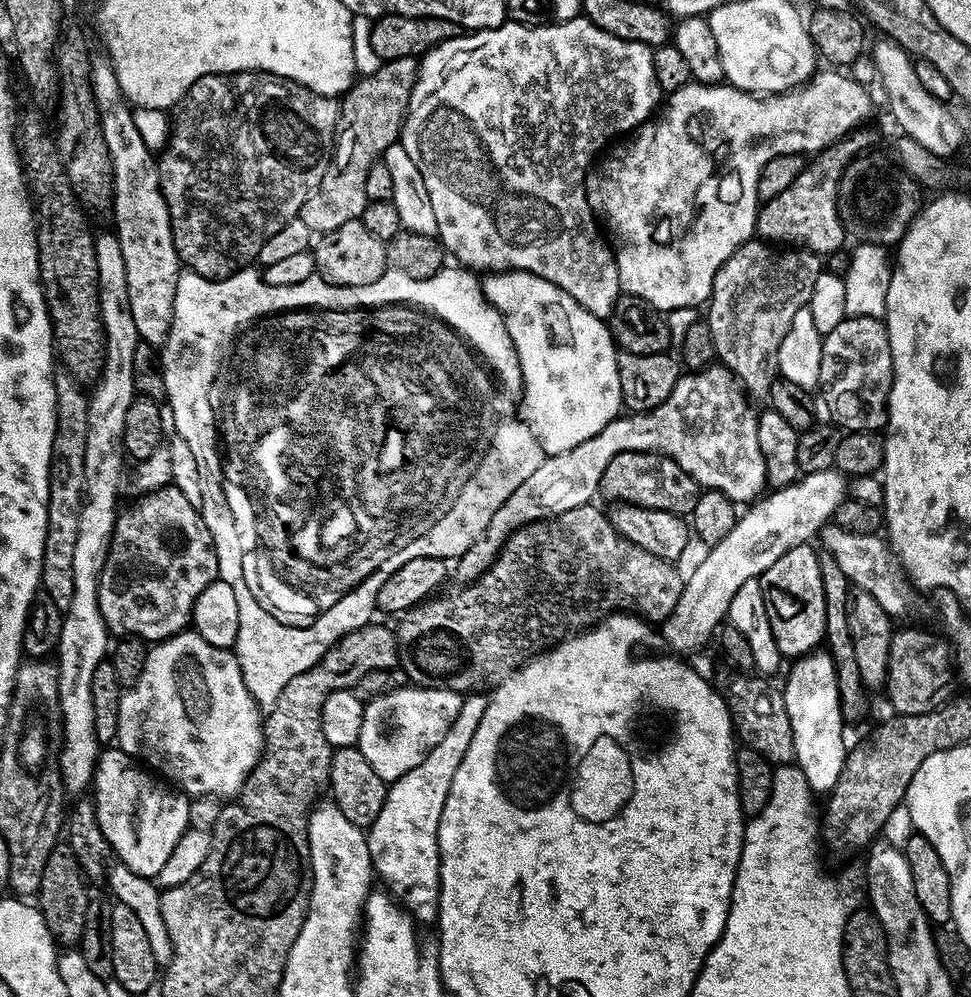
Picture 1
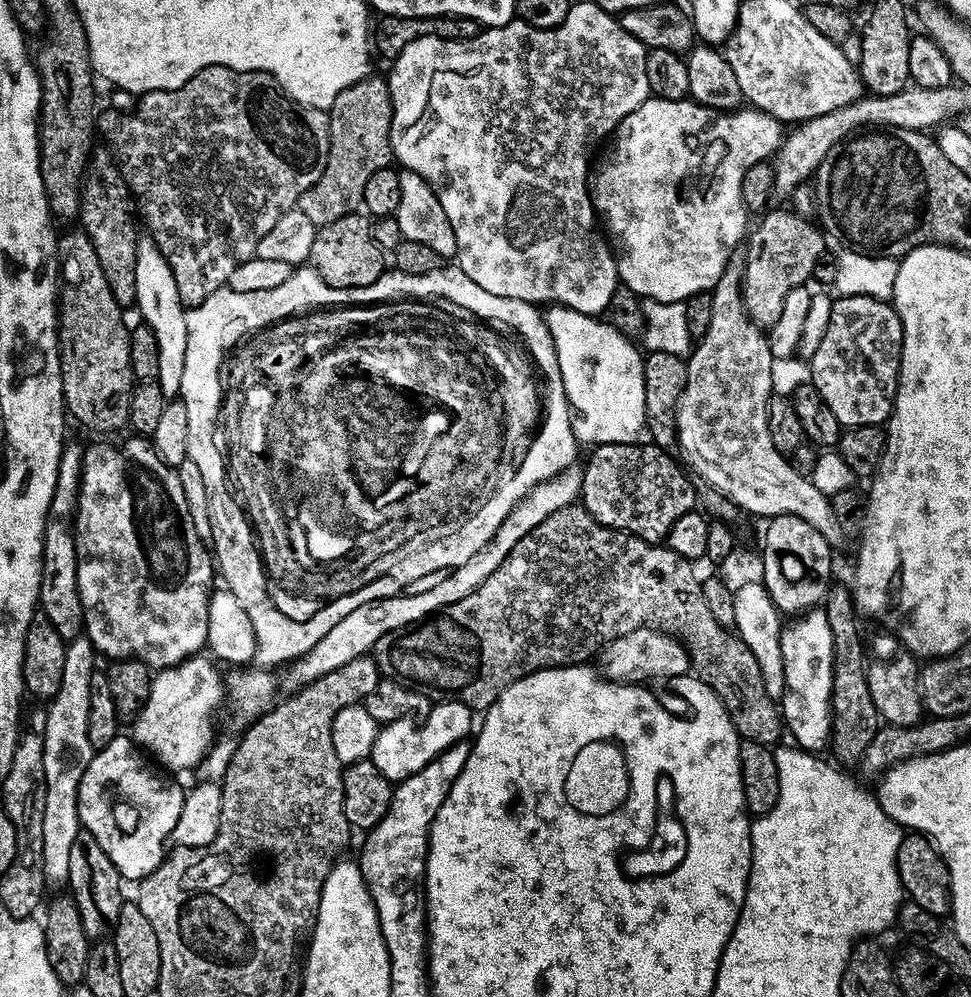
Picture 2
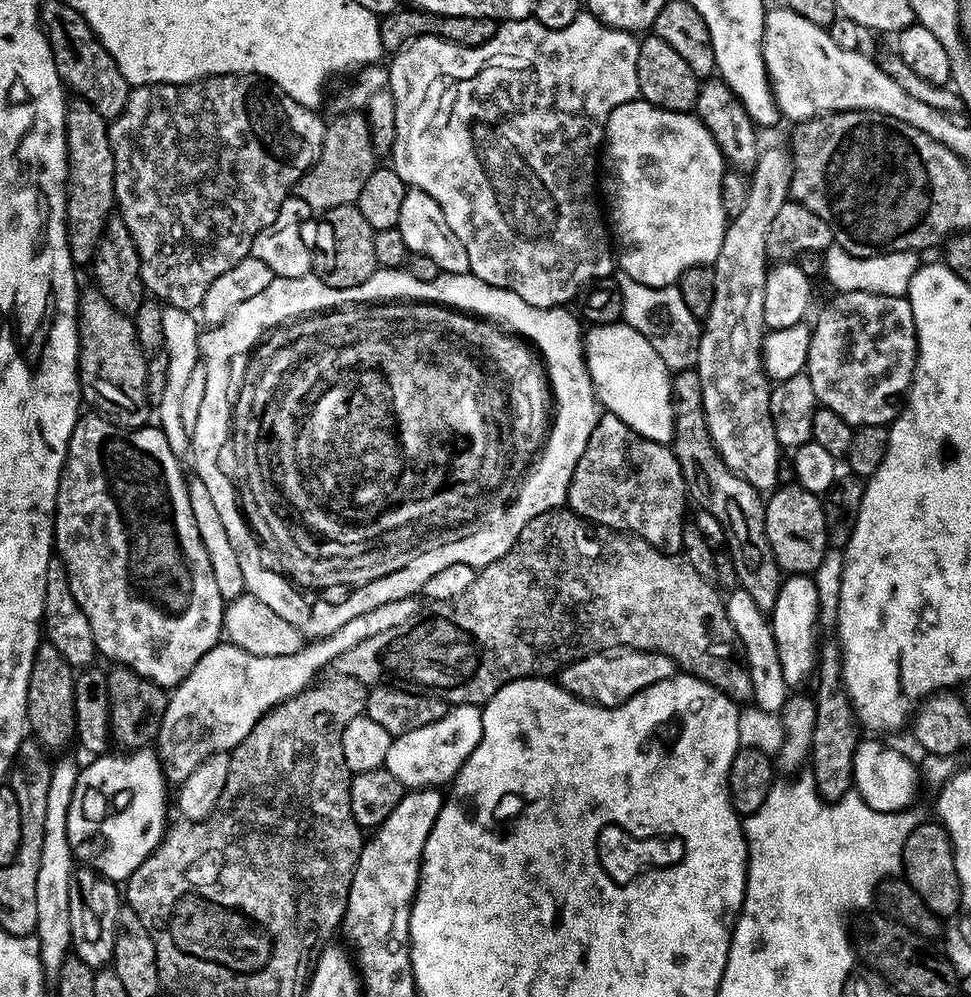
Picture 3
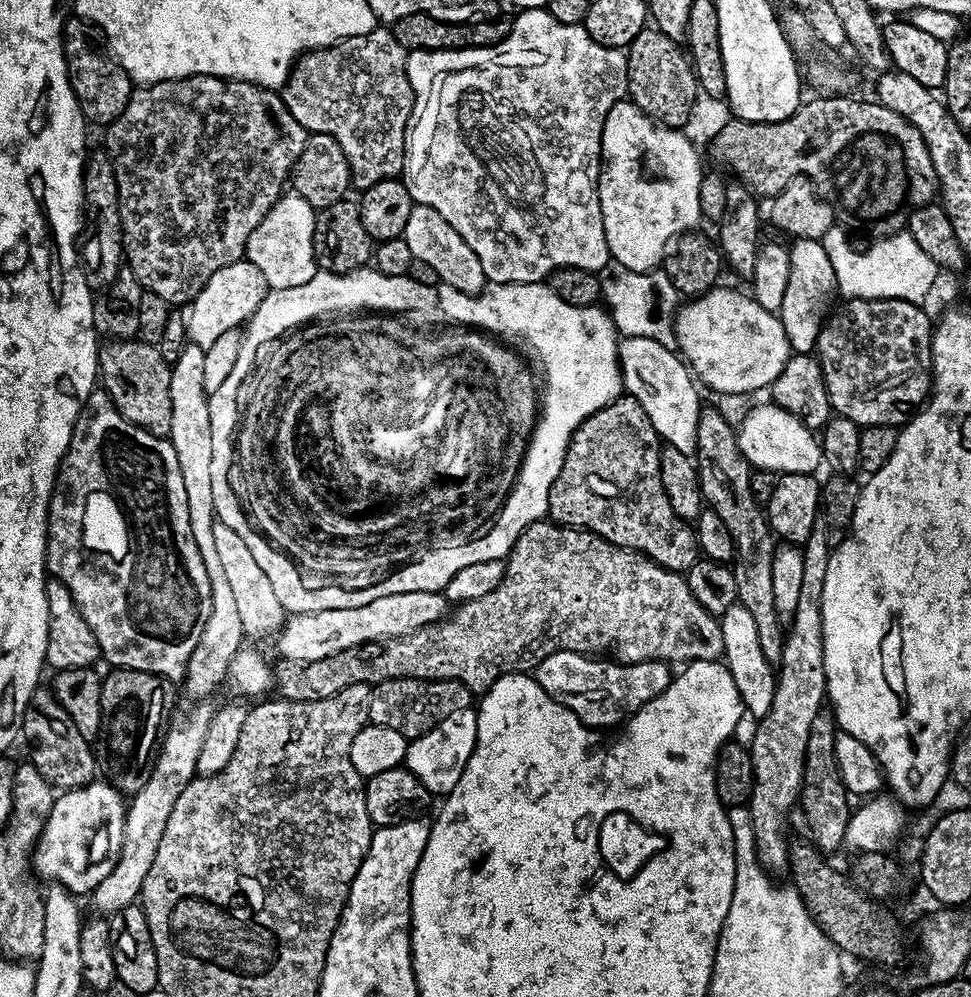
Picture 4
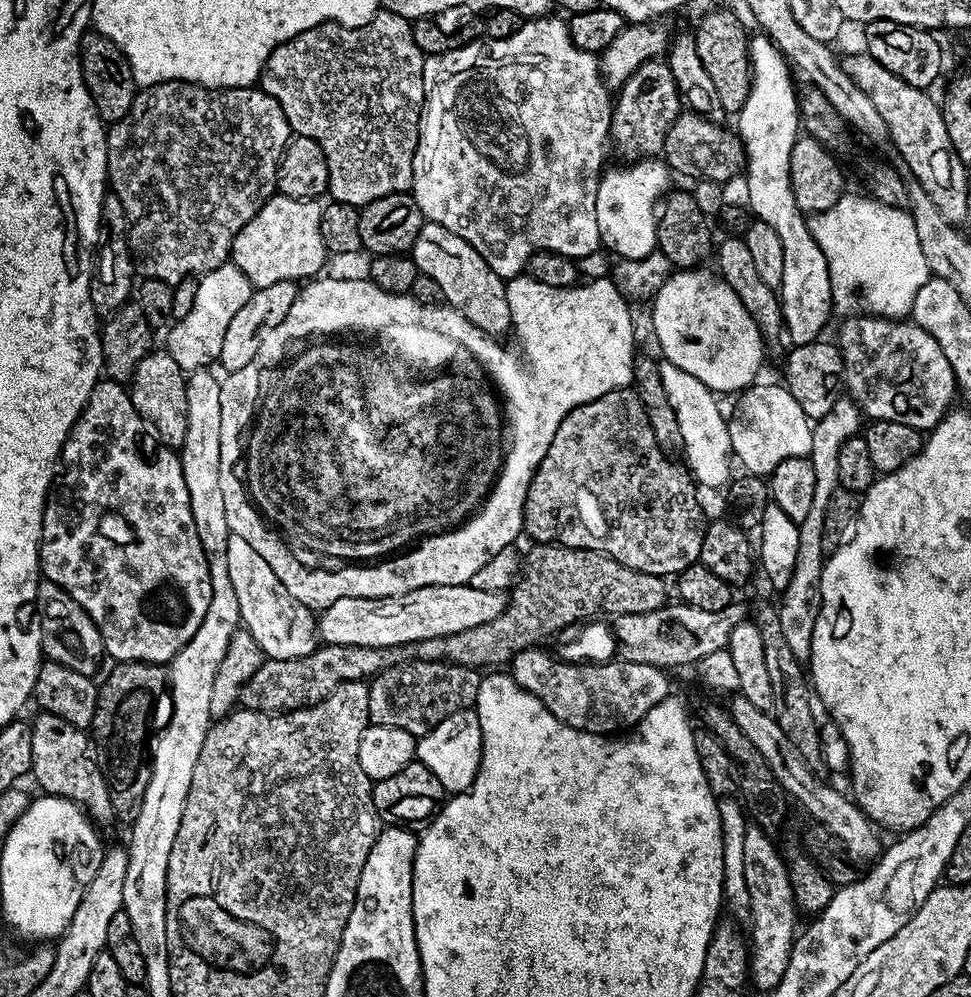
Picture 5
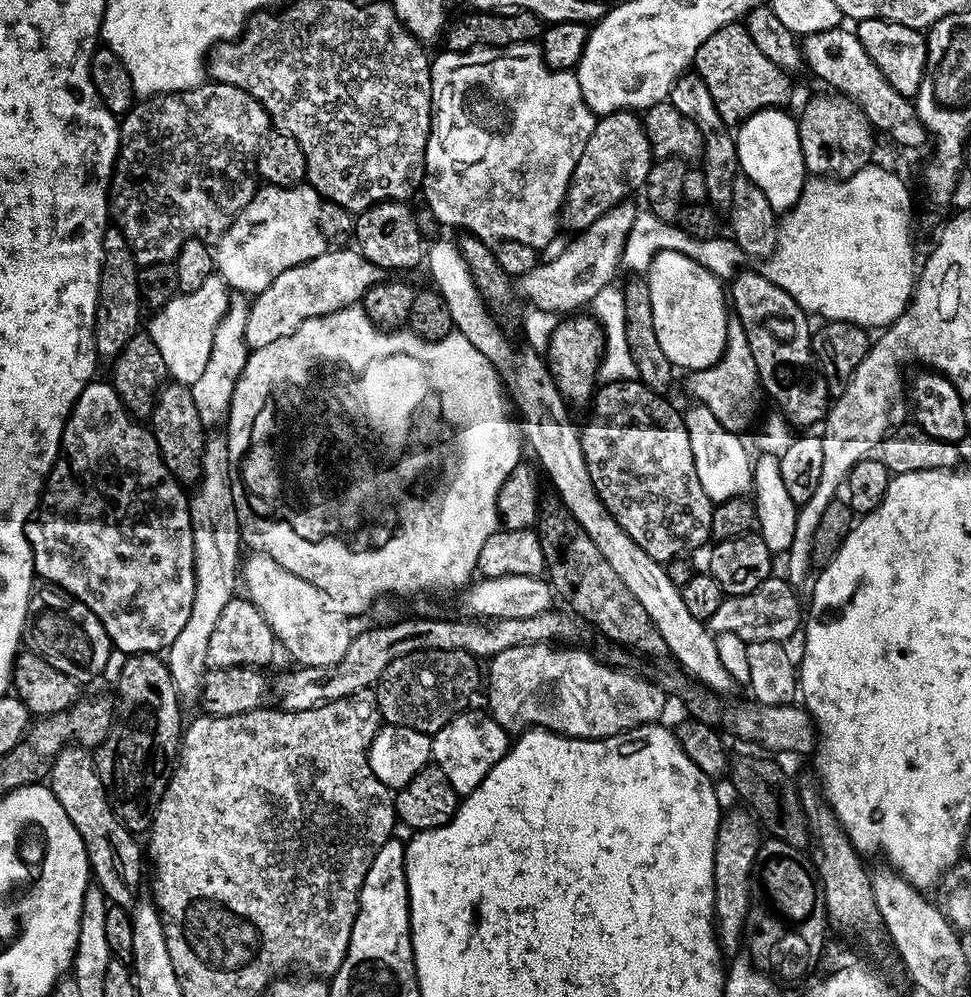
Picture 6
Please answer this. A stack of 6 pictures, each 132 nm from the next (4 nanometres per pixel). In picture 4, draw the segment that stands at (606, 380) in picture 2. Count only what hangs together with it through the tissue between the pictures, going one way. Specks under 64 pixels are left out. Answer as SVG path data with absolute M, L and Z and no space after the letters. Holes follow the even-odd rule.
M629 336L619 341L618 359L622 369L623 391L629 396L637 397L653 421L658 422L661 429L668 428L673 441L695 441L702 402L696 393L698 384L689 365L666 345L637 336Z

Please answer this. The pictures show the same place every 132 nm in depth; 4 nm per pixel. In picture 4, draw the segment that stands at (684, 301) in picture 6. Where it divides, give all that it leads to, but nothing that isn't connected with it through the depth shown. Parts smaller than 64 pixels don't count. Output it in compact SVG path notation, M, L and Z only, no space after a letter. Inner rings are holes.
M714 286L677 311L677 347L697 379L722 394L767 389L792 355L785 327L777 313L766 310L751 295L720 287Z

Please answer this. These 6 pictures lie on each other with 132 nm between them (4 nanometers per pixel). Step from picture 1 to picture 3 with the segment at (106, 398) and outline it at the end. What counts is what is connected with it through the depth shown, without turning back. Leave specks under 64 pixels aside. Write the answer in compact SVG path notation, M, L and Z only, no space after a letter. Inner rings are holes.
M56 760L50 774L50 791L46 797L44 829L42 830L42 862L38 866L38 882L34 882L34 894L38 901L38 926L35 937L40 942L40 961L44 975L55 978L62 970L64 959L69 956L72 946L70 934L70 878L74 871L72 847L68 841L67 822L70 802L74 794L80 768L72 760Z

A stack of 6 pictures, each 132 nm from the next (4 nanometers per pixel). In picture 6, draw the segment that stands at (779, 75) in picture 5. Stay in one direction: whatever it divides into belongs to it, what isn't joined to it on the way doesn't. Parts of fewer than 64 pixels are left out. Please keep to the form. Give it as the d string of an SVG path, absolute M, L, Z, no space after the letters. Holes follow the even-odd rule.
M783 107L761 108L747 116L744 123L735 129L736 153L740 163L739 171L747 176L778 213L787 213L800 200L806 179L806 169L802 158L800 135L796 125L797 117Z

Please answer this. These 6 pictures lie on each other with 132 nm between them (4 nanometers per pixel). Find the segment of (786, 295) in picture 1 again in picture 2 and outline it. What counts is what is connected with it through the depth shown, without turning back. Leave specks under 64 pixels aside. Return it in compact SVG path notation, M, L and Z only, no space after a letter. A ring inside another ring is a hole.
M774 208L765 211L759 217L760 225L756 229L754 229L755 227L751 229L746 240L748 249L745 250L744 256L742 255L740 296L744 300L744 308L748 312L748 316L761 330L767 330L772 327L774 322L778 322L778 314L782 314L782 302L786 298L786 294L790 294L790 290L809 283L807 280L811 278L812 271L815 270L816 263L819 262L820 255L824 252L824 240L826 241L825 233L811 219L788 208L787 210Z

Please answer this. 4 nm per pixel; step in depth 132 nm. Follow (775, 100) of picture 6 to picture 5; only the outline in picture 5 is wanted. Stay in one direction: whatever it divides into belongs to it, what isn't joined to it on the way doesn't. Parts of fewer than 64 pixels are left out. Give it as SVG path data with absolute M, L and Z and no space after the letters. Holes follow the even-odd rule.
M720 8L717 12L708 12L694 28L698 58L702 58L702 66L706 66L706 74L710 74L714 87L718 90L718 99L722 101L725 113L739 113L746 102L748 92L752 88L752 65L750 63L750 36L744 33L742 25L728 8Z

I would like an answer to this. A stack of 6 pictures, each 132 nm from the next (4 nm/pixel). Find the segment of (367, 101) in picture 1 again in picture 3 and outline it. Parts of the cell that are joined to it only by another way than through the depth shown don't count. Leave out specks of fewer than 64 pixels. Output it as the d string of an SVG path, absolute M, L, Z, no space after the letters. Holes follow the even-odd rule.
M360 110L344 112L331 121L327 121L322 142L322 154L316 159L316 165L301 178L294 189L295 199L306 202L309 210L323 214L334 210L334 206L355 204L366 178L378 166L378 153L372 145L372 125L367 115Z

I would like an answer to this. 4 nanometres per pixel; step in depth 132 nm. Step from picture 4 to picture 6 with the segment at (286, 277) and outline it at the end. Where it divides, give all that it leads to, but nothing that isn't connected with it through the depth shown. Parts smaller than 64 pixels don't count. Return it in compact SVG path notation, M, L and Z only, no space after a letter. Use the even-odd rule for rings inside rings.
M311 186L257 187L254 198L246 202L232 225L215 241L215 271L220 279L233 293L257 294L266 290L284 270L322 255L326 241L318 222L321 203L320 193Z

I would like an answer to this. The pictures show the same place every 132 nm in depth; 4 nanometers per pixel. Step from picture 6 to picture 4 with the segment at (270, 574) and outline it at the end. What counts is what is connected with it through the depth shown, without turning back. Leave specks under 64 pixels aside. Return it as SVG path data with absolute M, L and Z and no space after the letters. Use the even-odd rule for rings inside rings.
M219 522L214 526L214 543L226 579L234 586L234 599L238 605L238 615L242 618L245 637L279 633L283 629L286 613L282 602L278 602L278 594L274 594L274 586L270 586L270 578L266 578L266 574L262 574L262 566L254 562L250 546L246 546L246 542L242 542L242 538L238 538L238 534L230 530L230 526Z

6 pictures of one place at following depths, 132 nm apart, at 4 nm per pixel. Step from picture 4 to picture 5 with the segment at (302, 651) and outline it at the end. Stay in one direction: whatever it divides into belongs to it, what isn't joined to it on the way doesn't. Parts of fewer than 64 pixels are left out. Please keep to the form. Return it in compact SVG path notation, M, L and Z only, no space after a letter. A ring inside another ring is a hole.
M470 583L447 584L446 586L422 586L397 596L379 598L338 598L318 616L318 636L324 644L349 644L350 646L370 646L371 648L397 648L399 644L417 644L419 640L429 640L439 636L458 634L486 622L494 622L504 613L508 596L503 591L475 589Z

